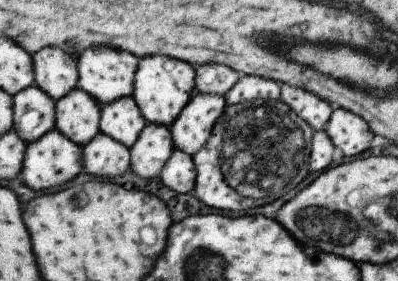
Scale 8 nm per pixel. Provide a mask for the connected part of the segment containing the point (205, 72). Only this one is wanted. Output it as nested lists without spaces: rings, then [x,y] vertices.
[[[198,66],[196,68],[196,91],[206,94],[225,94],[240,80],[240,74],[226,66]]]

